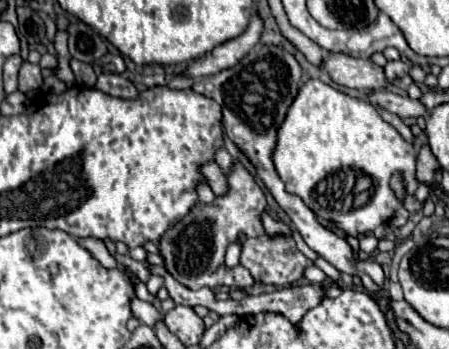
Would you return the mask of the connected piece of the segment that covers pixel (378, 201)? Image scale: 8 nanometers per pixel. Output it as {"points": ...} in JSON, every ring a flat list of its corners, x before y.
{"points":[[309,80,303,84,299,96,293,100,287,112,287,120,283,122,283,128,279,128,273,162,279,178,285,182,287,192,301,196,319,218,331,220,349,236,373,232,377,226,391,220,397,208,403,206,403,200,391,188,391,178,395,172,401,172,407,194,413,194,419,186,415,180,413,146,391,124,387,124,371,104,359,98,351,98,321,80]]}

